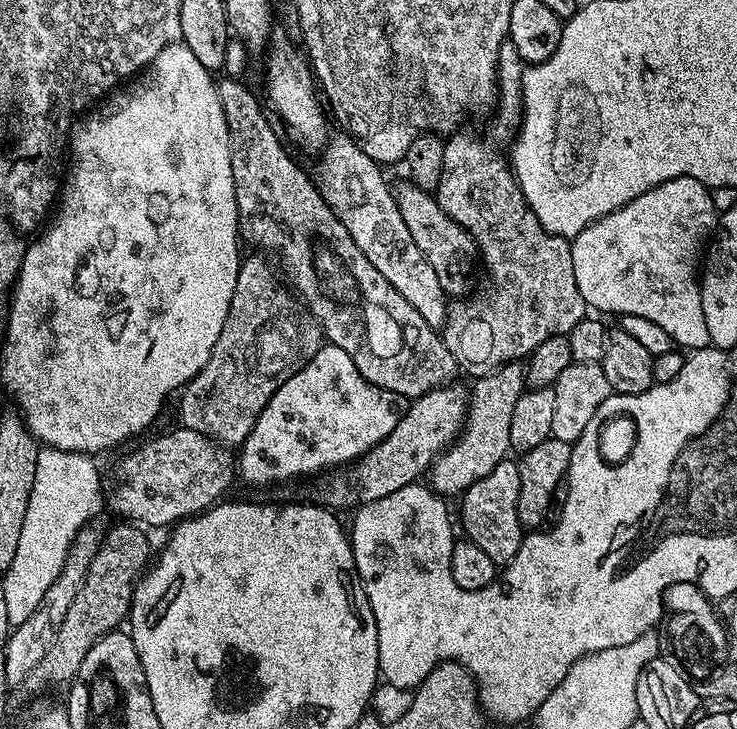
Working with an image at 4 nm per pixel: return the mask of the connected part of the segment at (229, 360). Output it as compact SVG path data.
M260 256L241 263L222 334L218 334L206 366L184 385L178 396L179 423L225 446L244 443L278 386L302 370L325 343L324 334L315 323L292 316L293 297L280 289L275 274L263 260L265 257Z

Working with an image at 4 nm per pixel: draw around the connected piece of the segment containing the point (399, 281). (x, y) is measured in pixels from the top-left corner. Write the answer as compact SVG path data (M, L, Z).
M333 135L322 148L324 157L320 160L318 187L324 194L324 201L330 210L334 210L342 226L350 230L350 238L354 238L358 250L362 250L362 254L374 262L374 270L378 270L378 274L382 274L382 278L386 278L386 282L390 282L390 286L394 286L394 290L398 290L398 294L402 294L402 298L406 298L406 302L410 302L410 306L422 314L428 325L437 330L443 329L444 319L448 317L449 297L442 290L442 282L438 282L438 274L434 274L430 262L426 262L426 254L422 254L414 238L410 238L410 230L406 230L406 222L402 222L402 214L398 214L393 189L384 181L385 169L372 160L368 152L363 152L351 135L343 135Z

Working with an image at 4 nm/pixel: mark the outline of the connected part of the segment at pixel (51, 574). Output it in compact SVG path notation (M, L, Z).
M47 446L41 447L40 453L38 454L38 466L34 470L34 490L30 490L30 506L26 506L26 522L22 522L22 534L18 537L18 551L14 553L14 562L10 562L10 566L8 567L5 572L2 573L2 586L6 590L6 618L10 621L12 625L18 625L22 622L26 622L26 618L30 618L30 614L34 614L34 610L38 610L38 602L42 602L42 598L46 598L46 590L50 590L50 586L54 586L54 582L58 578L58 574L62 570L64 563L66 562L66 558L68 557L68 552L72 548L72 540L75 539L76 535L84 529L86 526L91 525L93 523L92 519L95 518L96 515L100 512L100 507L103 509L106 504L106 496L105 493L102 491L102 484L100 488L100 472L96 469L96 464L91 455L87 452L67 452L66 450L58 450L57 448L50 448Z

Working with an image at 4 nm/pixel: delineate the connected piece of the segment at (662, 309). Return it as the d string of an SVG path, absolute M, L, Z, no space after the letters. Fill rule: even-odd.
M679 176L670 178L670 182L662 182L662 186L654 186L654 190L646 190L634 202L626 202L618 210L598 218L592 224L583 225L576 236L576 240L571 241L572 257L574 258L574 282L578 282L578 294L582 294L585 305L589 309L597 308L600 312L613 312L616 318L622 316L637 316L638 318L650 318L650 322L658 322L666 334L670 334L673 345L684 350L695 350L697 348L707 348L712 343L710 330L706 330L706 314L702 314L702 294L700 293L700 274L702 271L702 257L706 252L706 245L713 239L718 227L718 213L715 210L714 202L711 200L711 191L698 178L689 176Z

